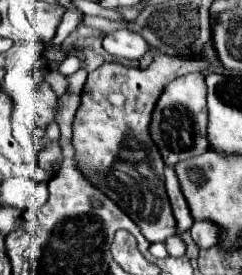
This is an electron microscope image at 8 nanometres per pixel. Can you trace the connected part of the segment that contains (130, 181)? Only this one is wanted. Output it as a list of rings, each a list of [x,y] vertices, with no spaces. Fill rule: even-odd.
[[[211,43],[205,47],[205,59],[173,59],[157,55],[147,69],[121,63],[103,63],[91,71],[81,91],[81,105],[73,121],[73,145],[77,159],[89,181],[111,197],[141,229],[147,241],[157,243],[177,233],[177,223],[165,193],[163,157],[149,135],[151,113],[165,85],[191,71],[205,71],[217,65]]]

